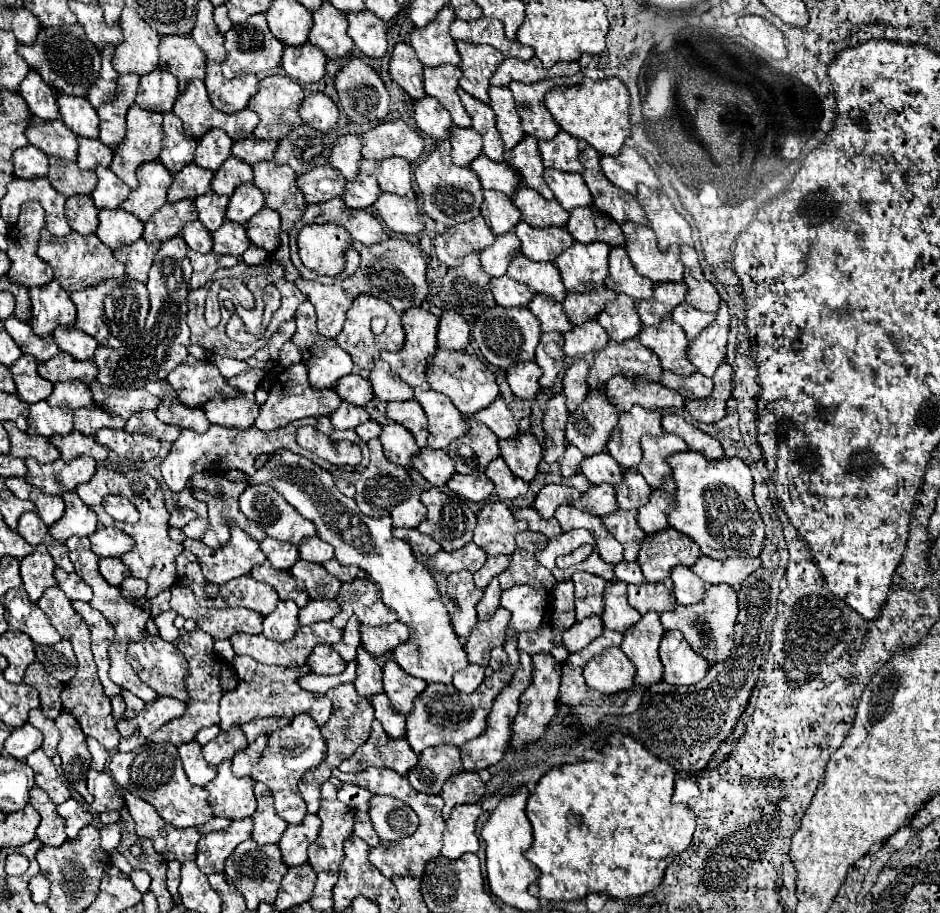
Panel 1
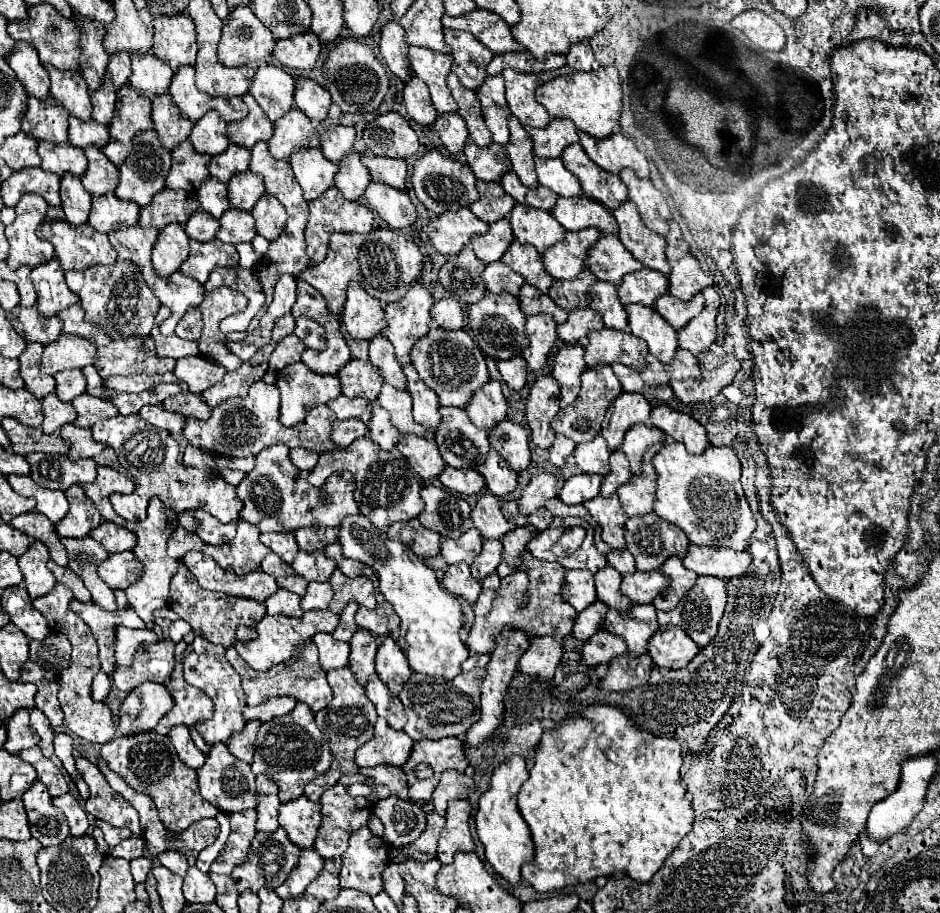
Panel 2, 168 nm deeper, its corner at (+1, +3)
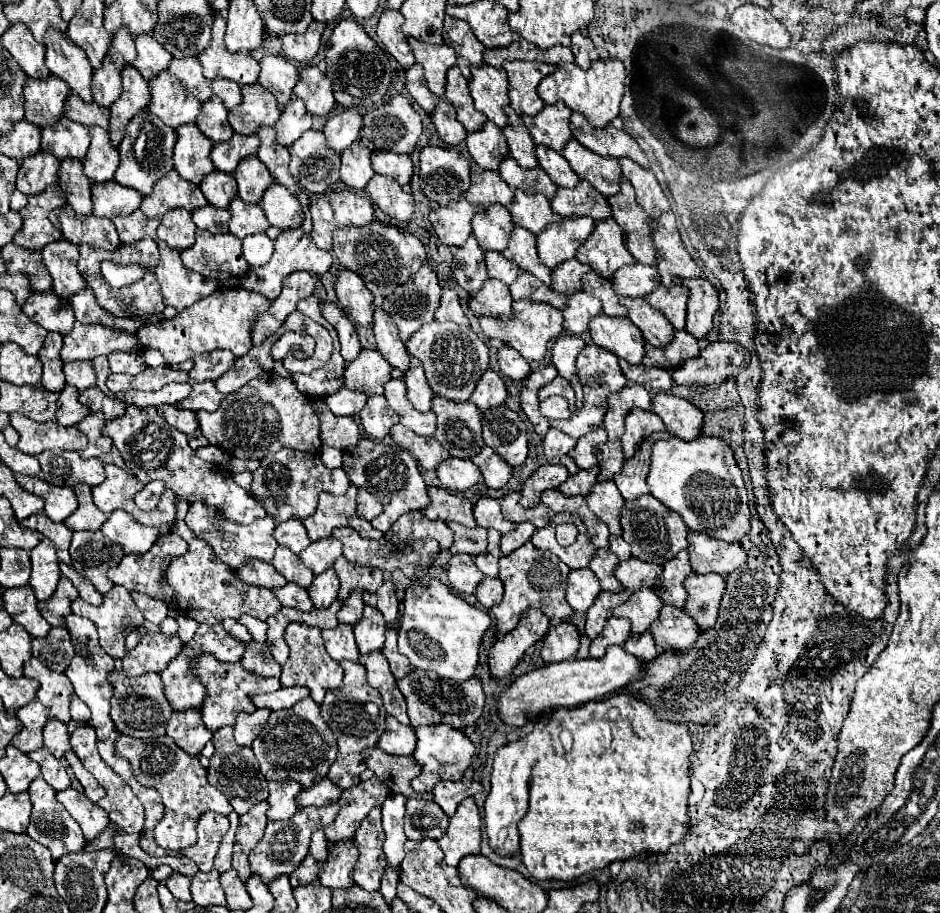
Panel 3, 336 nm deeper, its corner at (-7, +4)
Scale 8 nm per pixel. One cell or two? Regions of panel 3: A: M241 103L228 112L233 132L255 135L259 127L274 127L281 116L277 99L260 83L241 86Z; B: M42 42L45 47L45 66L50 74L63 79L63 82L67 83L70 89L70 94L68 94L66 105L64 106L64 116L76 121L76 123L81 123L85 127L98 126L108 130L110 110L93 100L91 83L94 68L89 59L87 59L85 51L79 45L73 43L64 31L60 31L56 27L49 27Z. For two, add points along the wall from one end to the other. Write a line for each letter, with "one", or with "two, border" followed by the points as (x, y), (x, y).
A: one
B: two, border (70, 93), (73, 92), (86, 102), (93, 100)

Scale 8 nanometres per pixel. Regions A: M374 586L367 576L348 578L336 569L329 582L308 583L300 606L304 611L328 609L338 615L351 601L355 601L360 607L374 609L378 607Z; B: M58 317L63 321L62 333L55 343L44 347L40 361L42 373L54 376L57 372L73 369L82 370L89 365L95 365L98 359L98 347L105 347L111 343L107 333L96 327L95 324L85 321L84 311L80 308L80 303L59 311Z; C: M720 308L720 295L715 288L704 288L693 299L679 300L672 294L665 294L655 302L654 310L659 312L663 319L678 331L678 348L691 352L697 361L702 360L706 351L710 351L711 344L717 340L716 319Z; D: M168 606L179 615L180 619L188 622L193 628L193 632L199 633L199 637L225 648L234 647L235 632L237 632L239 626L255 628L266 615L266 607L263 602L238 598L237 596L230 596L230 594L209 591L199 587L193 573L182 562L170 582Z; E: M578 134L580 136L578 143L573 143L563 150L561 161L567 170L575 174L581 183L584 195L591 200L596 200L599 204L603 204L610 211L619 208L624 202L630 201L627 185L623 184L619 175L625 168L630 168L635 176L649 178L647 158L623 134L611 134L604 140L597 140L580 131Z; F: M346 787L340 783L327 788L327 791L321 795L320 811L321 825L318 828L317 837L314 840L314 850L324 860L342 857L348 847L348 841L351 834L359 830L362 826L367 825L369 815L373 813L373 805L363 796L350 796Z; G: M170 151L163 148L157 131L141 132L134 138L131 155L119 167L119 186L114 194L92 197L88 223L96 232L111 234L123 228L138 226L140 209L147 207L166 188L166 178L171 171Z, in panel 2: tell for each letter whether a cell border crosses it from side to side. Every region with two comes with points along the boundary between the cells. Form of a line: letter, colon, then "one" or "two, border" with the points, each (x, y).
A: two, border (329, 581), (333, 595), (328, 603), (328, 608)
B: two, border (62, 333), (78, 335), (88, 339), (97, 347)
C: two, border (701, 293), (704, 300), (703, 309), (678, 331)
D: one
E: two, border (578, 143), (600, 167), (618, 177)
F: one
G: two, border (114, 195), (134, 202), (140, 208)

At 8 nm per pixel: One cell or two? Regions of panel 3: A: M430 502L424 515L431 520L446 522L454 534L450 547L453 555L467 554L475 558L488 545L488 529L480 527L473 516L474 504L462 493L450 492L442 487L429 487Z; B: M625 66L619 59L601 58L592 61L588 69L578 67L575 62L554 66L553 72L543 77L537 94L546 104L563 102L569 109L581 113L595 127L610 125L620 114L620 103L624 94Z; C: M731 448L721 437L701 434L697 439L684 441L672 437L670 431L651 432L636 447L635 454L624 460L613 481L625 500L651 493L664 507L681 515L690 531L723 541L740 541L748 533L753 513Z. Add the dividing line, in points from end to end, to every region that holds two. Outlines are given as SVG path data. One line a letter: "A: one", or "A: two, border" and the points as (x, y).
A: two, border (446, 522), (454, 520), (466, 526), (476, 526)
B: one
C: two, border (671, 437), (659, 439), (650, 448), (650, 463), (645, 479), (650, 492)

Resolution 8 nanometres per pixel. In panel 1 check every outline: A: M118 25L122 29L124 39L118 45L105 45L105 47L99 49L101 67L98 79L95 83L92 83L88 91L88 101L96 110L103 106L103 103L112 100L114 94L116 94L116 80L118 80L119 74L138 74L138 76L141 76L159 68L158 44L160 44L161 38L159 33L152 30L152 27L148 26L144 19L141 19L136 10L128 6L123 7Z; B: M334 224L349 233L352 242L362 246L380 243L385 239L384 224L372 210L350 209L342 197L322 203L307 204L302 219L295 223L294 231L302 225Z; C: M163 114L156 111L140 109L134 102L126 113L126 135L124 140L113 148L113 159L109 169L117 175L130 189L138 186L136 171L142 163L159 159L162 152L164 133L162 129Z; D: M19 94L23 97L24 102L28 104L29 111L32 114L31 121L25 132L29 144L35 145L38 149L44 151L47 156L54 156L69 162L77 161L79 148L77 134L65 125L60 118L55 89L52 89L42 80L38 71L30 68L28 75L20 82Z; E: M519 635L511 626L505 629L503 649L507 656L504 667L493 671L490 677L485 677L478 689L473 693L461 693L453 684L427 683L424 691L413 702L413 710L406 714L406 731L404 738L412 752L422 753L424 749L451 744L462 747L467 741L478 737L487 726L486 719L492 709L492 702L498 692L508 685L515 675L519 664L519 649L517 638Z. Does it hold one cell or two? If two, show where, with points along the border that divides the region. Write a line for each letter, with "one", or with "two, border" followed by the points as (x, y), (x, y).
A: two, border (114, 46), (111, 64), (118, 74)
B: one
C: one
D: two, border (32, 115), (46, 120), (59, 118)
E: one

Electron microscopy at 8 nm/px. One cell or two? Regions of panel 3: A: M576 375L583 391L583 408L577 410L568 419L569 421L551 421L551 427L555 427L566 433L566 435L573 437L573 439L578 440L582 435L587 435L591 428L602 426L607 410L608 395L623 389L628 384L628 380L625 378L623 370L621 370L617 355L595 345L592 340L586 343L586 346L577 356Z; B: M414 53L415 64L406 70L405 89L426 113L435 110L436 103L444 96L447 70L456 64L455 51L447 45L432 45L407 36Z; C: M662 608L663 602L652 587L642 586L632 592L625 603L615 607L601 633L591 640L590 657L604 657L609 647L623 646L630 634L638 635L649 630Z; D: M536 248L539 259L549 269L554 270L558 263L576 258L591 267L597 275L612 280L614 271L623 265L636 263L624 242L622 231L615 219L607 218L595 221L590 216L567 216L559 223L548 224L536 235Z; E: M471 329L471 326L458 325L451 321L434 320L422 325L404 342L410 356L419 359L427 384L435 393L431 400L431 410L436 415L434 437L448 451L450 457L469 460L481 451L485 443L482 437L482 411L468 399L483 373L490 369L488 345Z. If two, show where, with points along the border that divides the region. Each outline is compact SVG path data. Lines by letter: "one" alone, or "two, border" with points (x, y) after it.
A: one
B: two, border (415, 62), (422, 67), (426, 86), (439, 98)
C: two, border (613, 616), (625, 618), (630, 623), (631, 633)
D: two, border (595, 221), (592, 230), (576, 249), (575, 257)
E: two, border (435, 395), (438, 394), (456, 401), (467, 400)

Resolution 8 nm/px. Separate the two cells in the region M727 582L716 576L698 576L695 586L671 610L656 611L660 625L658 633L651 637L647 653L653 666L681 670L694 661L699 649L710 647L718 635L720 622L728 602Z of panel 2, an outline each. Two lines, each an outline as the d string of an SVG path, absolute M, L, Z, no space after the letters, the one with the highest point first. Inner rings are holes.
M698 576L695 586L671 610L656 611L660 627L679 627L699 646L699 649L710 647L718 635L720 622L728 602L727 582L716 576Z
M660 627L649 640L647 653L653 666L681 670L694 661L699 646L679 627Z

